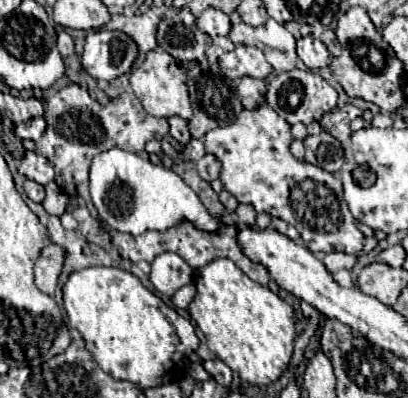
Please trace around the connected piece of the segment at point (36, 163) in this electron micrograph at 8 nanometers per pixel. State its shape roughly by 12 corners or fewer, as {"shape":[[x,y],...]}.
{"shape":[[25,152],[21,174],[39,184],[53,180],[53,164],[39,152]]}

